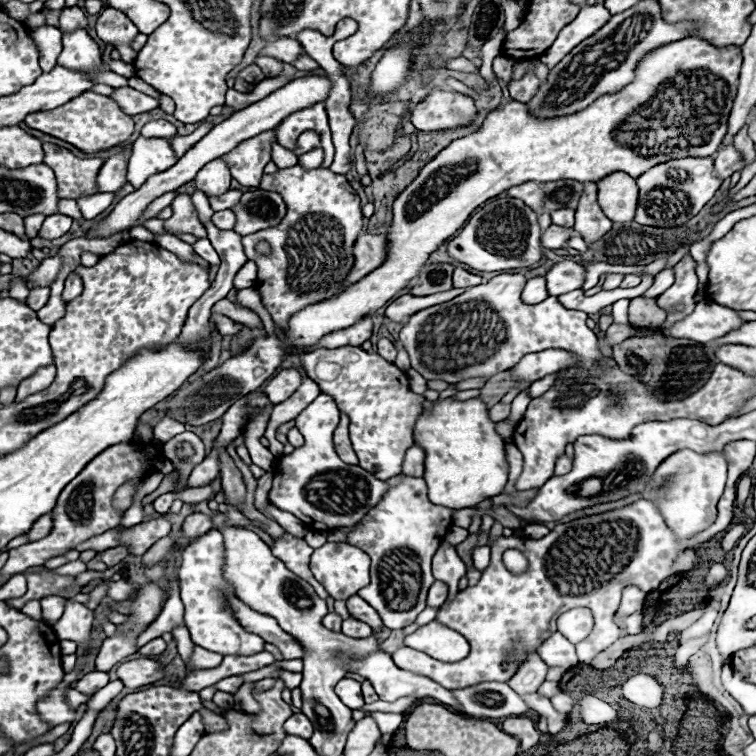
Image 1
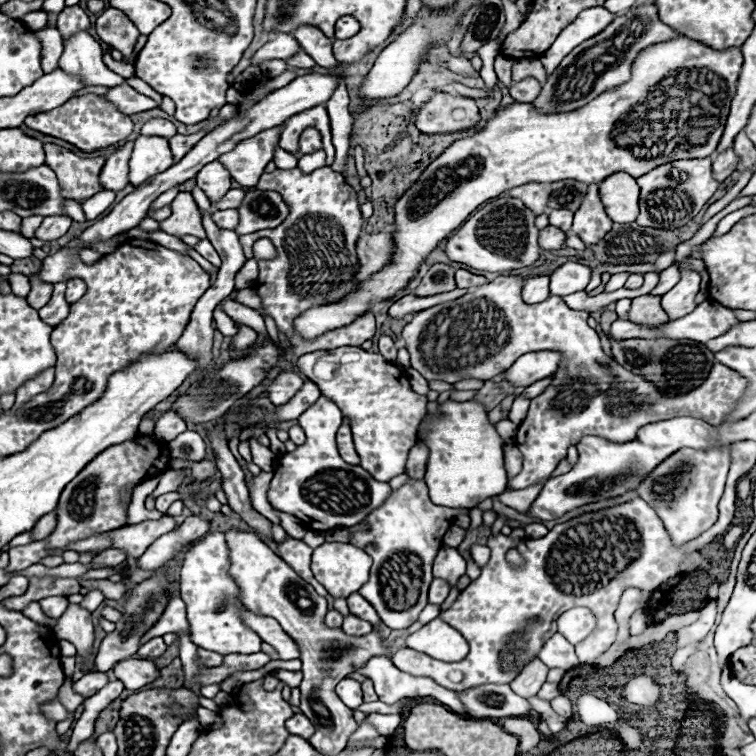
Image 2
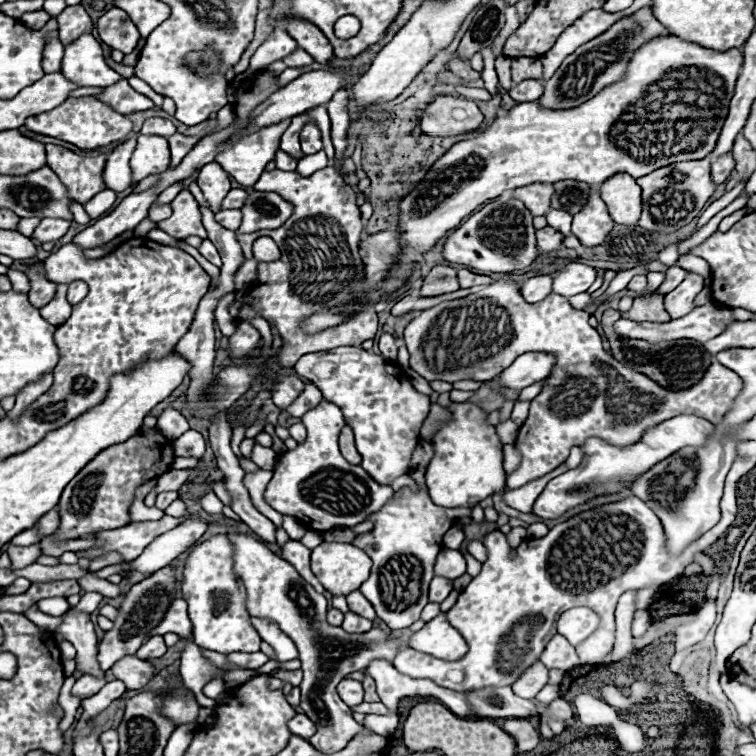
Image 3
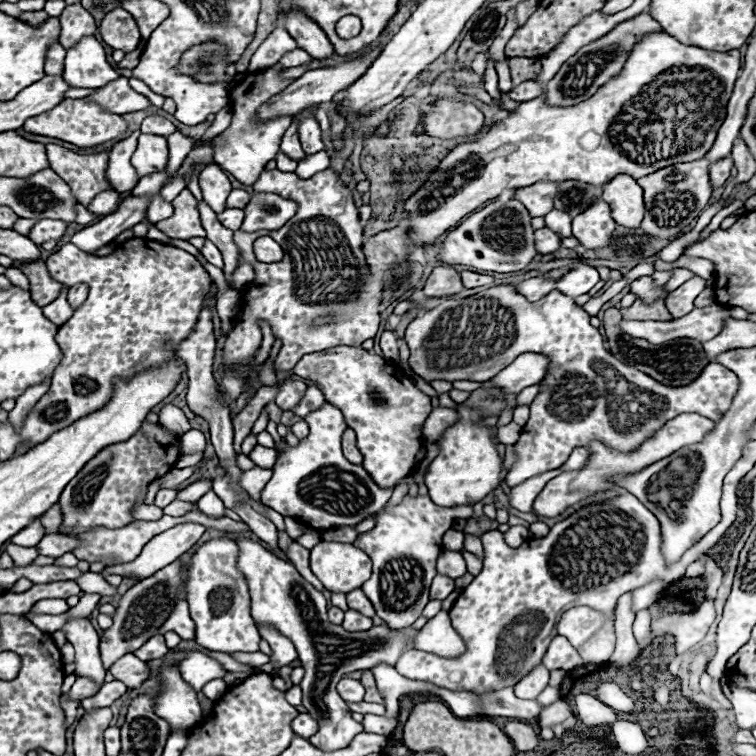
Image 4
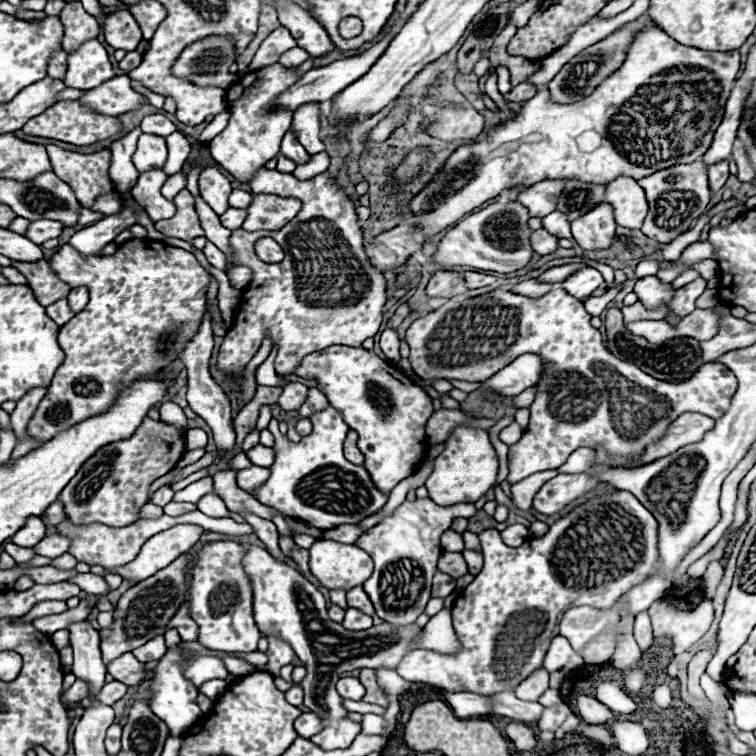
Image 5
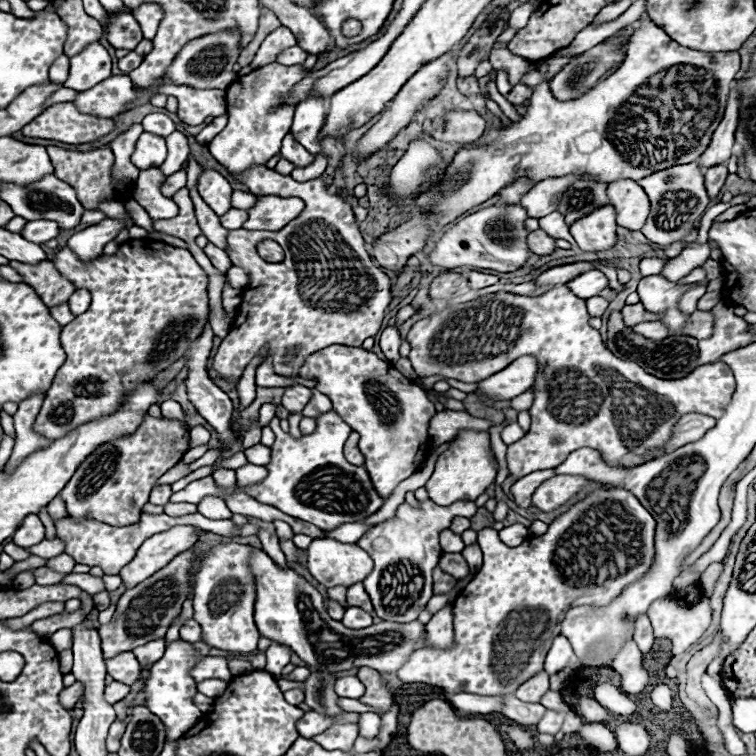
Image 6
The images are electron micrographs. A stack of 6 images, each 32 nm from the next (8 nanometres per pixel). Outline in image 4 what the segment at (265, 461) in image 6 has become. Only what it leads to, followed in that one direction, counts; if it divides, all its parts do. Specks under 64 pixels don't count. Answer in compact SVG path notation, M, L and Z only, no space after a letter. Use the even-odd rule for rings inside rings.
M254 446L254 450L250 452L250 460L260 468L272 468L274 462L276 462L276 450Z

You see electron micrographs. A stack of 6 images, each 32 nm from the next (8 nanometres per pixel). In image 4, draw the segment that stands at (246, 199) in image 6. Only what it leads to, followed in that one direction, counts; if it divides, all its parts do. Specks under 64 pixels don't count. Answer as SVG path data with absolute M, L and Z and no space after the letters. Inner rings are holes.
M232 190L226 198L226 208L244 208L250 200L250 194L246 190Z

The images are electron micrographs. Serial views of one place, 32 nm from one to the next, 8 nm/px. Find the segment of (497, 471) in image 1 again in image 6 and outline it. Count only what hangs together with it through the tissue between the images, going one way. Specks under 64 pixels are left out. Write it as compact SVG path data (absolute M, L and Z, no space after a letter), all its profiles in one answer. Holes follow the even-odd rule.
M460 430L452 440L450 448L442 452L436 460L434 474L426 482L426 490L432 502L438 506L450 506L458 500L468 500L474 502L490 484L494 484L496 478L496 464L492 460L494 452L490 448L488 432L478 432L478 430Z

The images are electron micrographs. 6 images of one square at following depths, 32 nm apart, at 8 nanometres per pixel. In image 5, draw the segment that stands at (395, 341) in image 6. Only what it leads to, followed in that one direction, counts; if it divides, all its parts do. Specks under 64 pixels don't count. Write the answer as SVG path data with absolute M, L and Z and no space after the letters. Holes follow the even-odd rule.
M384 330L384 332L380 334L380 348L382 348L382 352L386 354L386 358L392 360L392 362L398 362L398 360L400 360L398 344L400 344L400 338L398 338L396 330Z

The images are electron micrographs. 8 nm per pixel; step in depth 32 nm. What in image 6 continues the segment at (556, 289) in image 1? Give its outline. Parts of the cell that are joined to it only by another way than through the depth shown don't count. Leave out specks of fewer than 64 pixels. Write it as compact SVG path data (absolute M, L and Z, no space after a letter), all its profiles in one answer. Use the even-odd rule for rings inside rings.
M586 270L584 274L580 274L578 278L572 278L564 286L568 286L570 292L578 294L578 298L586 300L590 296L598 296L604 288L608 288L608 280L600 270Z

